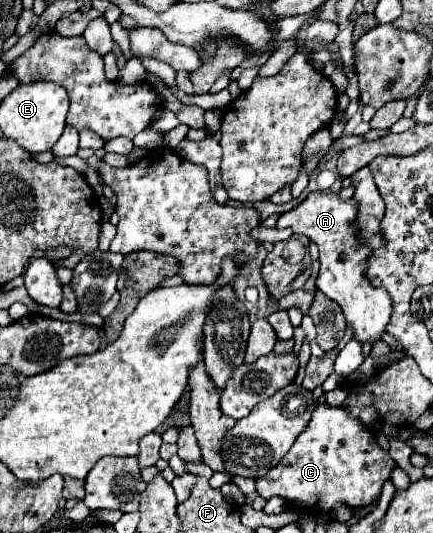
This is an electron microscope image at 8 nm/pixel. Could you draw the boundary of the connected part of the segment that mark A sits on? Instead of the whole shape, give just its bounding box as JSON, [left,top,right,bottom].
[277,191,391,343]

